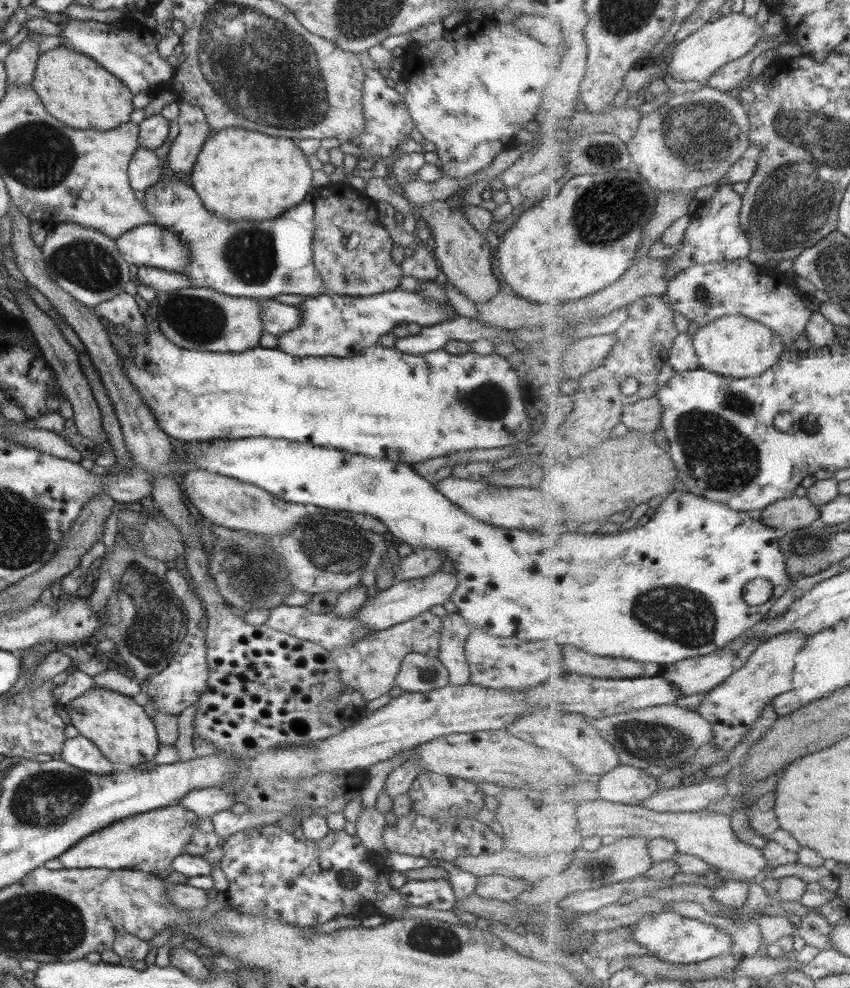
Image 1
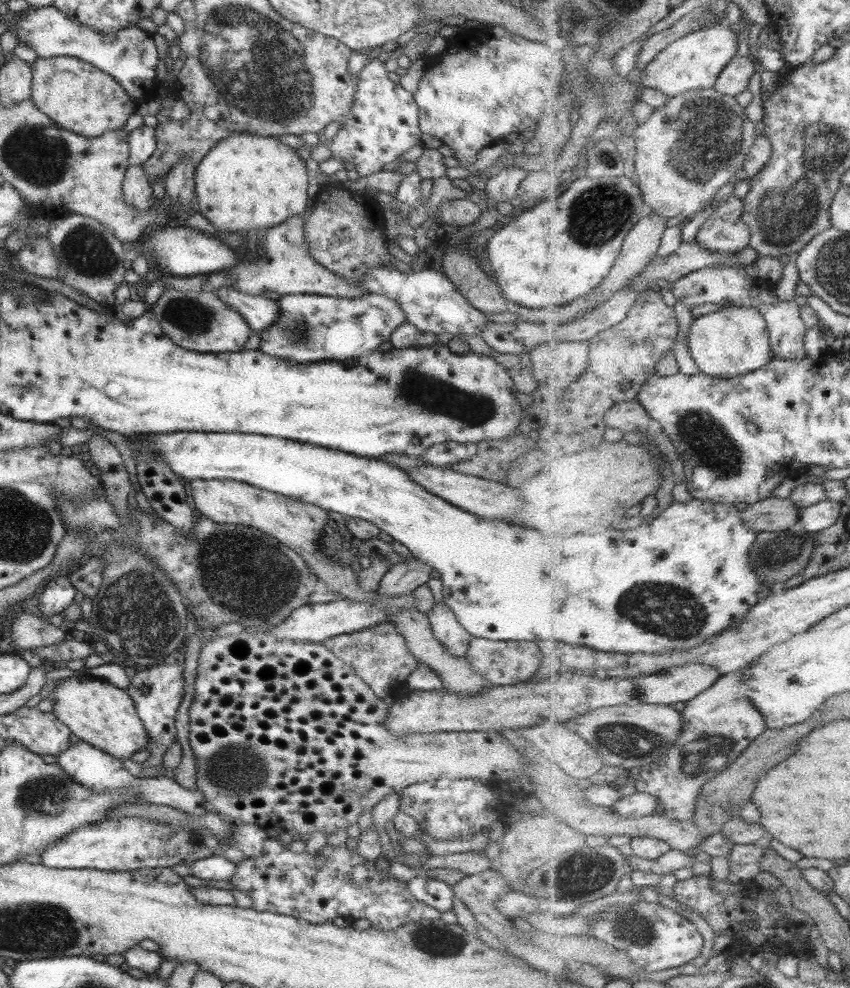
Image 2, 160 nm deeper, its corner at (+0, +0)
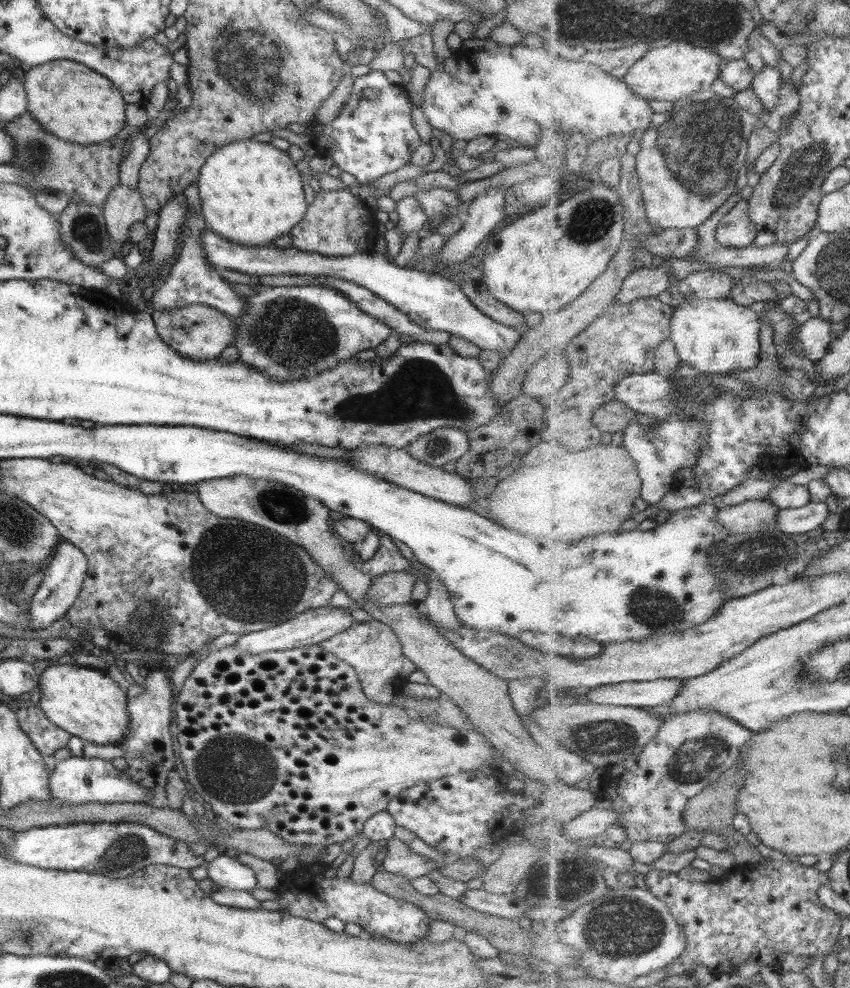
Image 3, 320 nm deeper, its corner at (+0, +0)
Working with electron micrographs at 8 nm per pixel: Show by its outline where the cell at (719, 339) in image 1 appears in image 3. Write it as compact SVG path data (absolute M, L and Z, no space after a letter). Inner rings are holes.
M685 299L675 308L672 316L673 332L670 340L675 344L681 361L689 363L703 373L727 375L759 366L761 362L761 319L749 306L727 299Z

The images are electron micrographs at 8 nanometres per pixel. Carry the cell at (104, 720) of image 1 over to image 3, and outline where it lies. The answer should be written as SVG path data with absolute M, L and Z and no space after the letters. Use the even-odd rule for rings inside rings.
M75 663L45 666L36 686L39 691L39 708L53 726L93 744L120 746L120 740L128 727L126 694L105 671Z

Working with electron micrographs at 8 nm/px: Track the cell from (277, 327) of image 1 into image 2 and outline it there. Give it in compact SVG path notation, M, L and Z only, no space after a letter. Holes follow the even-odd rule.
M227 285L216 288L213 293L223 304L237 312L255 334L271 326L277 316L275 301L263 295L250 295Z

